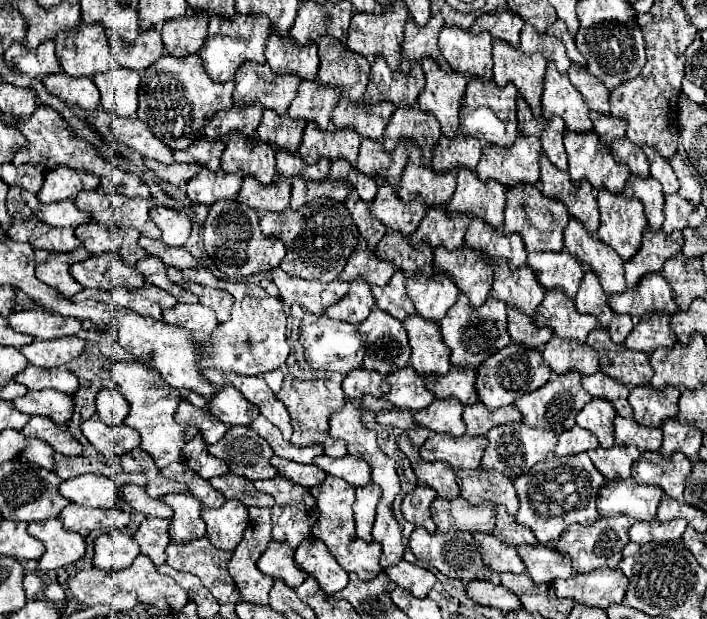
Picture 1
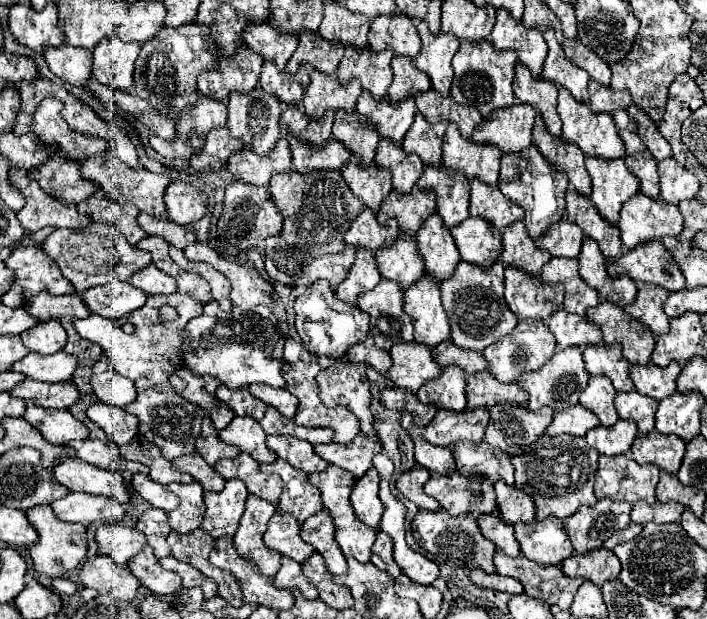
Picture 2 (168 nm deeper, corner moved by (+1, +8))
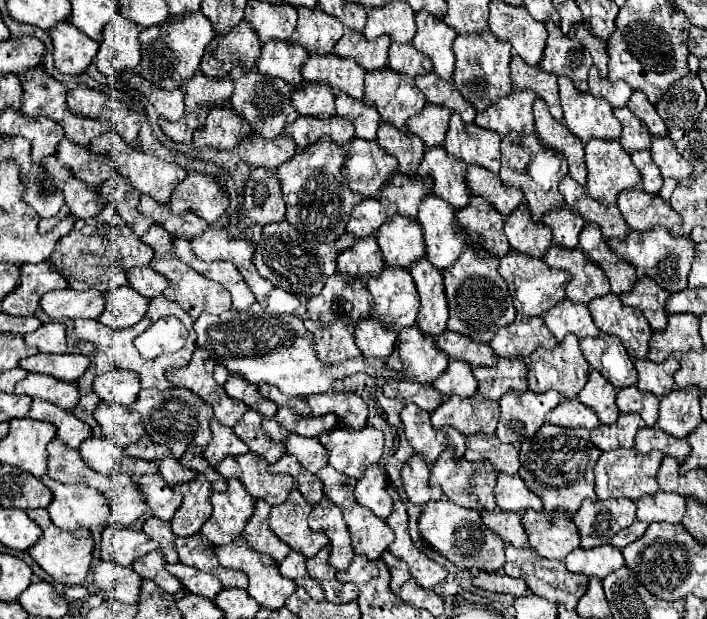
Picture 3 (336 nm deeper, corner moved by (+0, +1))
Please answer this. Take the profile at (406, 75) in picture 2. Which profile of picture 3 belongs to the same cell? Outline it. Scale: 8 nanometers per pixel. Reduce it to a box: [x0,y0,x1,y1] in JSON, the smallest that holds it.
[388,44,432,76]

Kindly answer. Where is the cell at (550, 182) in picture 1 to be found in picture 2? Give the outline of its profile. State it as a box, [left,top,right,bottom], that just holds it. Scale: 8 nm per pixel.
[533,113,591,197]

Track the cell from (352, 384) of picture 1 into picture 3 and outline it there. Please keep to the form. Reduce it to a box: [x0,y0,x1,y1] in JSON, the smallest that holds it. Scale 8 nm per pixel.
[354,318,396,360]

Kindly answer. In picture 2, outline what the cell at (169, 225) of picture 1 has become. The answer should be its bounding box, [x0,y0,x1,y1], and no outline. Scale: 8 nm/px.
[165,181,209,225]

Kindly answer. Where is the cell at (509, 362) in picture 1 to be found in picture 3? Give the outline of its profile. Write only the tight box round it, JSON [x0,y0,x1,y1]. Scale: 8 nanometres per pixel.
[490,318,556,358]

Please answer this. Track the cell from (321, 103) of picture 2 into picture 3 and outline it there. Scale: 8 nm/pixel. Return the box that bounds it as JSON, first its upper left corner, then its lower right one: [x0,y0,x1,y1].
[302,54,364,100]

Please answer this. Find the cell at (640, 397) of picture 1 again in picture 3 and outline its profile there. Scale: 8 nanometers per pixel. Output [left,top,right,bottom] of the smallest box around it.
[634,354,680,398]

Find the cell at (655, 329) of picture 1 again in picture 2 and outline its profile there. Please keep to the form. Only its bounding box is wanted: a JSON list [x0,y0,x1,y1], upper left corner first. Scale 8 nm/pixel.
[625,283,669,335]

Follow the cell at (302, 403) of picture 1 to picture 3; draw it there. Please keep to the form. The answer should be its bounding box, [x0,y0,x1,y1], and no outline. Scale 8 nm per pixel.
[304,392,368,430]

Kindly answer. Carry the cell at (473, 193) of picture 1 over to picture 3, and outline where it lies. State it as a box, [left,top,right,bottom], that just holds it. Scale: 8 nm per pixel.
[444,112,500,174]

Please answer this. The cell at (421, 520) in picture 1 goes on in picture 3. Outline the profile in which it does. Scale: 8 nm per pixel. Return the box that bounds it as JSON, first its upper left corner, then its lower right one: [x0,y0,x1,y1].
[402,454,442,504]

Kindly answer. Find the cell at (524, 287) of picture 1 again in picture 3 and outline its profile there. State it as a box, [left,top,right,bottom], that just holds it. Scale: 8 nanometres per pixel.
[504,206,552,258]

